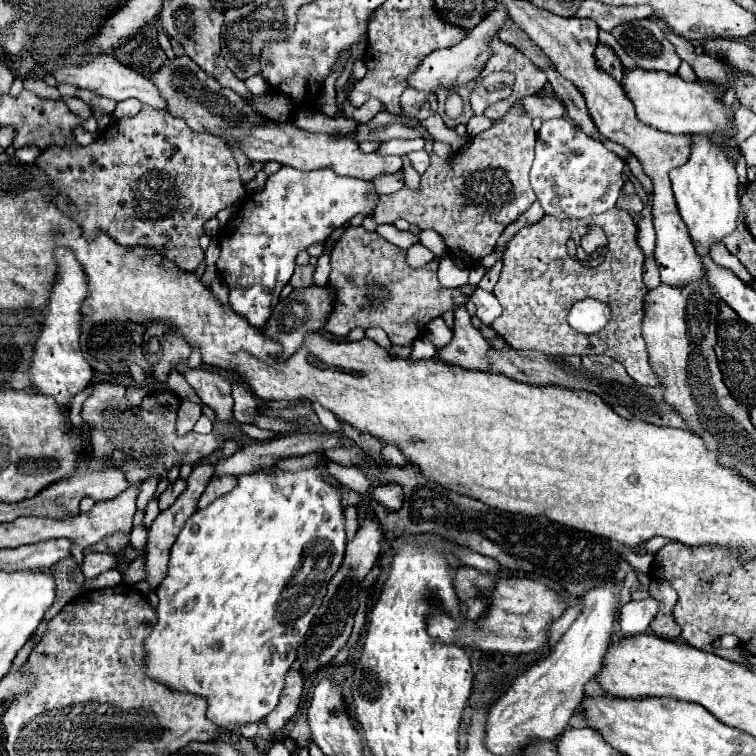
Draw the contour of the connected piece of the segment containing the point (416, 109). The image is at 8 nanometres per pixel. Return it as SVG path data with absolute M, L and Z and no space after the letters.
M406 89L400 97L400 105L402 109L406 111L406 115L410 117L416 117L416 119L428 119L432 115L438 113L438 103L436 103L436 95L432 95L432 101L428 109L420 109L420 103L424 103L424 95L420 95L420 91L412 91L412 89Z

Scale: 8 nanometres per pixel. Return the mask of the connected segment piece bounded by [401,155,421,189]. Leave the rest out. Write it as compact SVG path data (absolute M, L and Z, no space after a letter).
M403 155L403 170L405 183L410 187L410 189L417 189L420 183L421 175L411 166L410 160L407 155Z

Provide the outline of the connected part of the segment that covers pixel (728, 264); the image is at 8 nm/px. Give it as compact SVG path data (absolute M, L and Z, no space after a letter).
M720 245L720 247L712 247L712 249L710 249L710 257L712 257L712 261L714 261L716 265L726 267L726 269L732 271L732 273L738 273L740 281L744 281L744 283L752 283L750 273L742 267L742 263L740 263L734 255L728 253L728 249L726 249L724 245Z

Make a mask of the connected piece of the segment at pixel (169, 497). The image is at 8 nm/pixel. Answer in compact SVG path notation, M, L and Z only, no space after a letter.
M178 479L170 489L166 489L162 495L160 495L160 509L168 509L176 499L178 495L184 491L184 479Z

